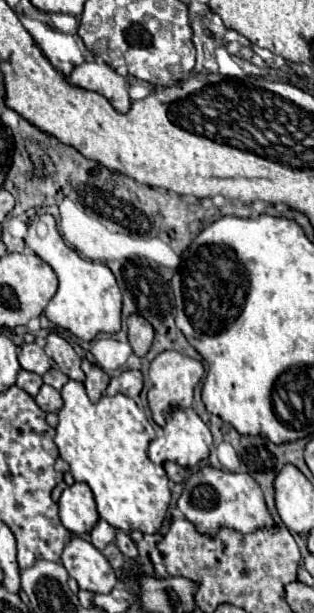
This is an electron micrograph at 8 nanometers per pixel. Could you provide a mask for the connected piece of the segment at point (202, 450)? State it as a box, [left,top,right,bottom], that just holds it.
[148,409,212,467]

